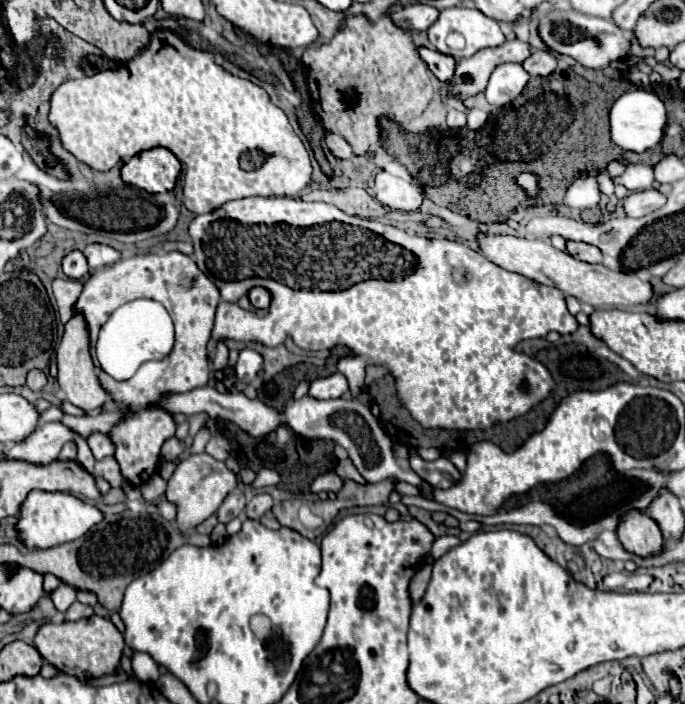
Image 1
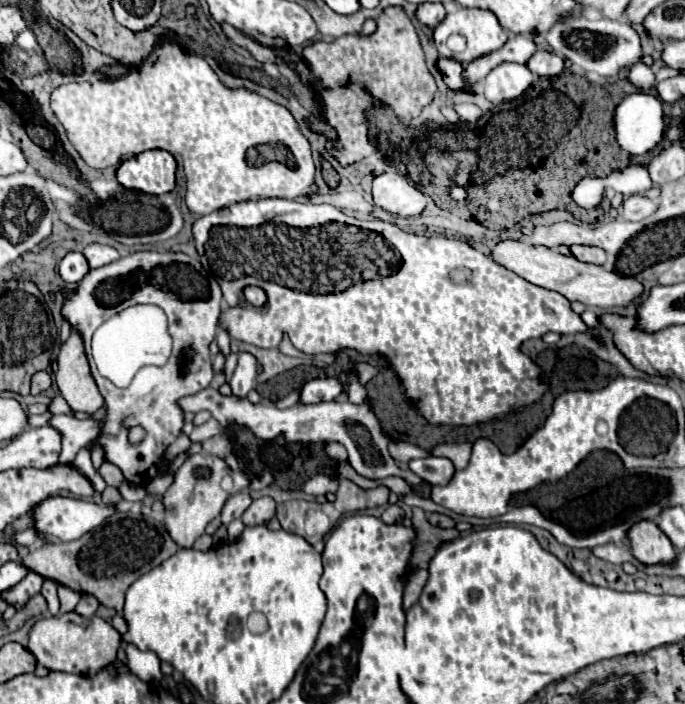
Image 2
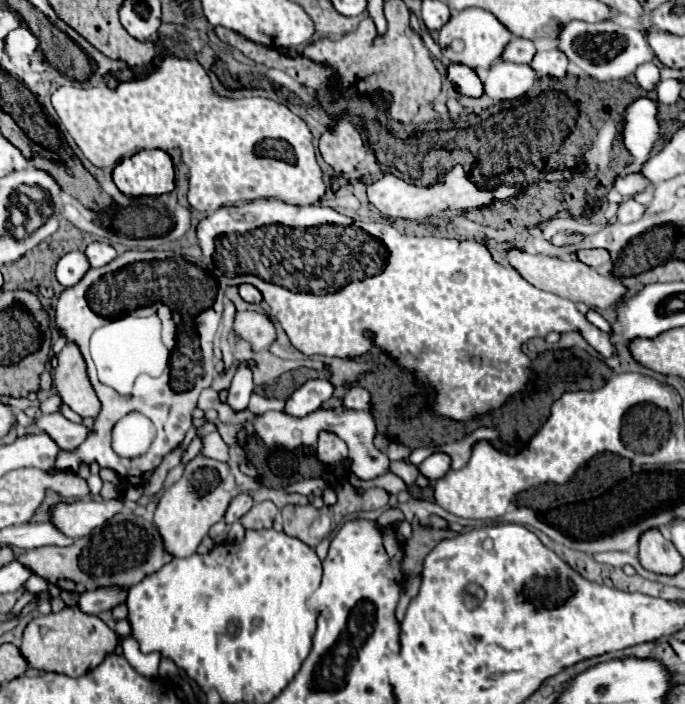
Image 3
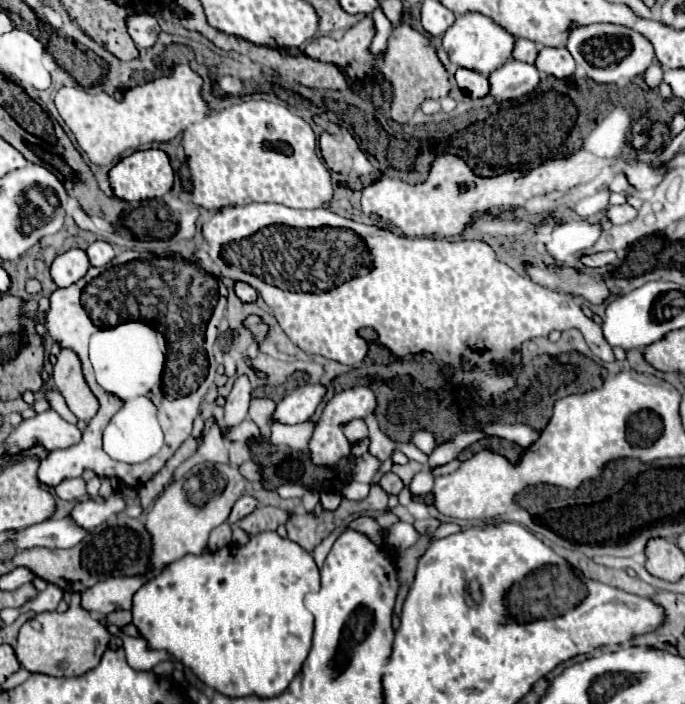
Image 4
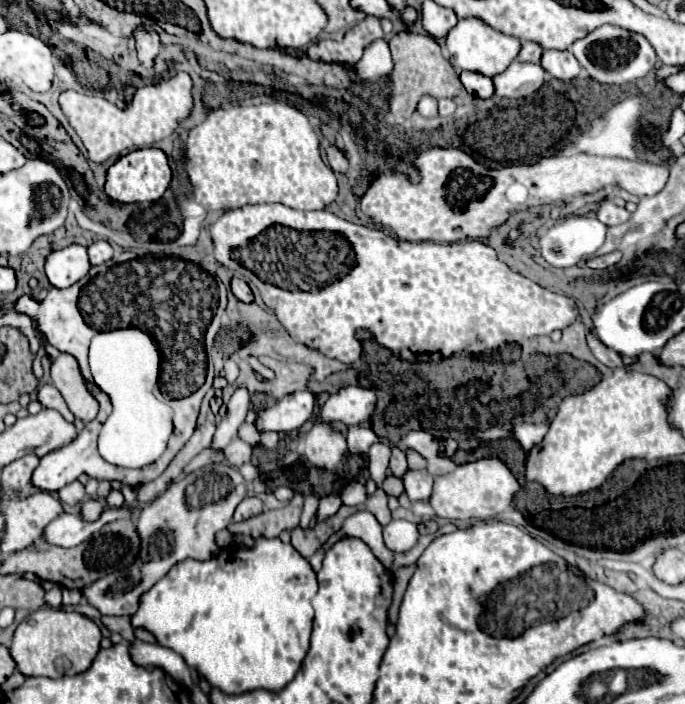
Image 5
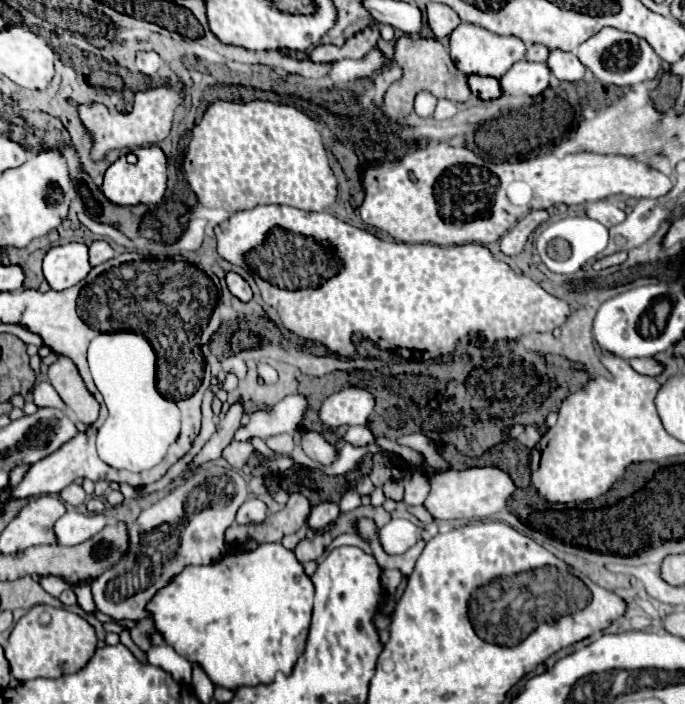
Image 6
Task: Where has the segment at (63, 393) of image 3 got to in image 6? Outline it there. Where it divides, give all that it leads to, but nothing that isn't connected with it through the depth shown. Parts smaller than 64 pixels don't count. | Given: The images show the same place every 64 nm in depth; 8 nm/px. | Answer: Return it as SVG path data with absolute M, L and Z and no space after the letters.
M58 356L58 360L48 368L48 380L64 404L78 416L78 420L82 420L86 426L96 422L98 402L84 386L78 368L70 358Z

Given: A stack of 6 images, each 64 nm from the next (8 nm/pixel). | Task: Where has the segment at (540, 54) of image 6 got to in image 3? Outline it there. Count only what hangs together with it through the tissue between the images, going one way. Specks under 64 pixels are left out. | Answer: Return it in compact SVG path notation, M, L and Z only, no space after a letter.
M512 38L508 48L502 54L502 60L510 60L510 62L518 62L518 64L530 64L534 54L536 54L536 46L532 40Z

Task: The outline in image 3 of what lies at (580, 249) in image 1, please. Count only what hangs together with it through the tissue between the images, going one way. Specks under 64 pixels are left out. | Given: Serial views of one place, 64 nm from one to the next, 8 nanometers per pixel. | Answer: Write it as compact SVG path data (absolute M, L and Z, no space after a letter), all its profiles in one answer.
M596 248L596 250L578 250L576 256L578 256L580 262L584 262L586 266L592 266L592 268L598 268L598 266L610 262L608 250L600 250L600 248Z

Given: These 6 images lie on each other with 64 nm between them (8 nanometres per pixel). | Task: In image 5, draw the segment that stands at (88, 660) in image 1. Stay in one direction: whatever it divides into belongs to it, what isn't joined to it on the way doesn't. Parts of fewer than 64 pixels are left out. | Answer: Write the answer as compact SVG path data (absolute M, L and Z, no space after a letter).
M40 608L18 624L12 636L10 656L16 662L16 670L26 678L74 676L90 668L92 660L100 650L100 640L100 628L84 614L64 612L60 608Z

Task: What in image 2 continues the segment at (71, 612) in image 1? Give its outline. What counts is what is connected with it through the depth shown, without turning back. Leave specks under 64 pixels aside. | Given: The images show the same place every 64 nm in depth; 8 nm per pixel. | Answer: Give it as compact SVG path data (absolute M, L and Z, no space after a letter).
M82 594L82 600L76 606L76 612L82 616L94 616L96 608L100 606L98 598L92 598L92 594Z

